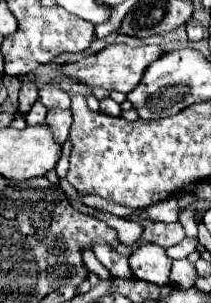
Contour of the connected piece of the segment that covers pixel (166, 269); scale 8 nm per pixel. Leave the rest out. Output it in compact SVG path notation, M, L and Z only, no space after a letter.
M153 244L139 246L129 256L129 266L137 280L157 284L157 286L169 284L171 258L167 258L167 254L161 246L153 246Z

